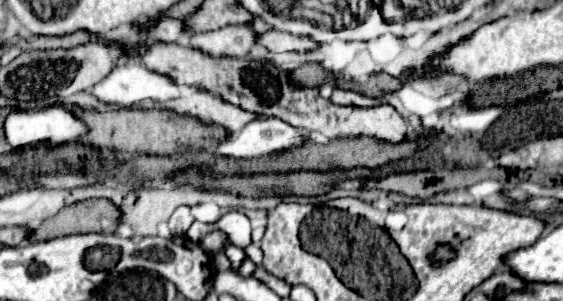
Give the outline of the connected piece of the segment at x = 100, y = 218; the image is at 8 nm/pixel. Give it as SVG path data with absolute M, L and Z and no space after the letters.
M85 200L85 202L75 202L69 208L63 208L55 218L45 220L37 230L31 232L29 242L47 242L59 236L69 236L69 234L87 234L87 232L97 232L97 234L113 234L117 226L121 224L121 210L111 202L111 200Z

